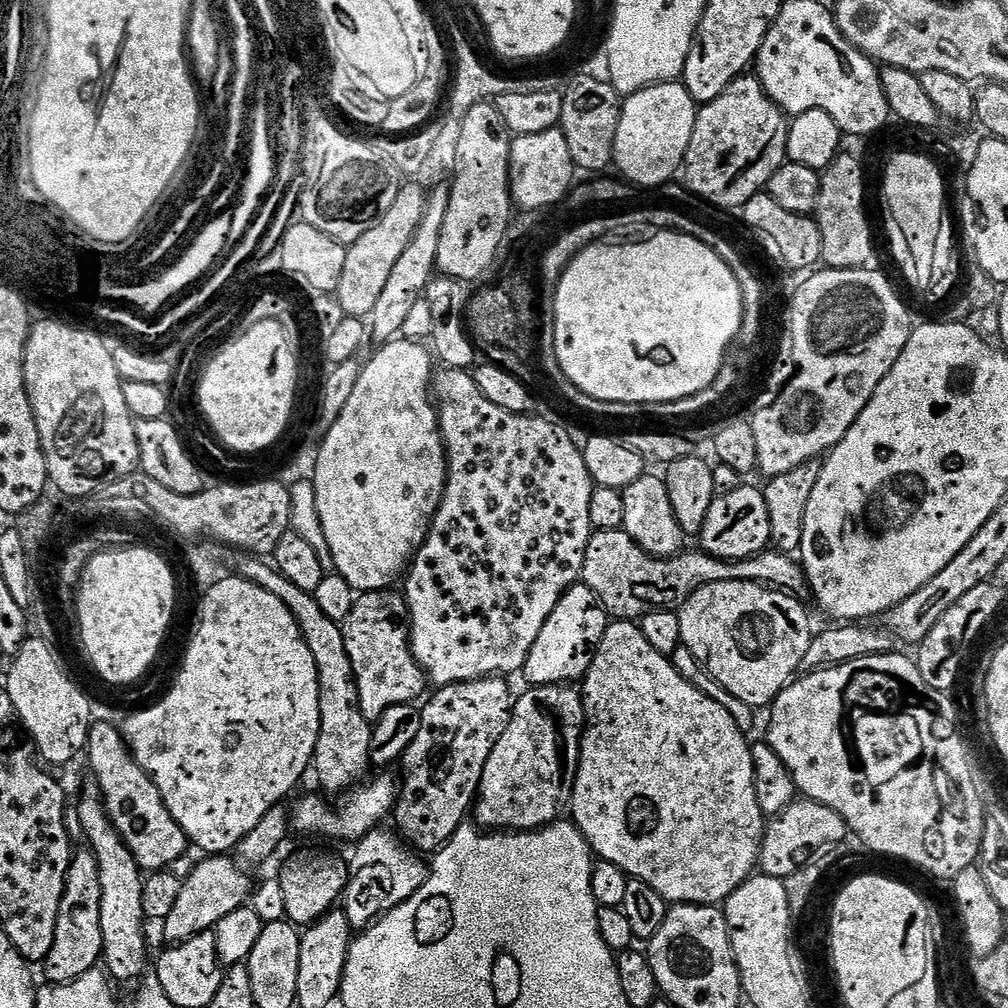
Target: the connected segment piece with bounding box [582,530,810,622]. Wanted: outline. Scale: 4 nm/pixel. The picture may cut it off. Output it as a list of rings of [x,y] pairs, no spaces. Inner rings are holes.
[[[622,530],[593,531],[586,546],[582,582],[594,590],[609,617],[633,622],[650,614],[650,610],[675,612],[702,586],[714,582],[754,582],[797,598],[809,595],[810,587],[803,567],[799,559],[789,553],[765,550],[750,558],[723,560],[703,550],[688,551],[674,556],[651,556]]]

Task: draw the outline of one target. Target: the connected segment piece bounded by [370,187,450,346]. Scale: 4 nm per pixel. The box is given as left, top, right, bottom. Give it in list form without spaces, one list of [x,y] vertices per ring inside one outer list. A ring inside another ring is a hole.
[[[436,188],[428,192],[426,210],[422,214],[422,222],[410,242],[406,246],[402,258],[394,266],[390,279],[382,289],[382,295],[374,306],[370,317],[370,336],[377,341],[377,345],[383,346],[399,337],[402,333],[402,325],[406,322],[409,311],[427,293],[428,281],[437,271],[436,259],[438,258],[438,238],[442,238],[442,222],[446,222],[446,210],[448,209],[449,189]]]

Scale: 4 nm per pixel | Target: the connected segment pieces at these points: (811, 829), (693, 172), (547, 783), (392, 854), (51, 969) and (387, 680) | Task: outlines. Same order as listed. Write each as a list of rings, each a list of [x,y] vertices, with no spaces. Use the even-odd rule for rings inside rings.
[[[797,799],[781,815],[775,817],[764,829],[764,841],[760,847],[759,871],[784,881],[790,874],[802,870],[811,860],[822,855],[838,842],[849,839],[850,829],[845,820],[830,806],[817,800]]]
[[[745,74],[734,78],[718,98],[703,105],[696,113],[694,134],[690,134],[690,146],[684,155],[682,177],[688,188],[696,196],[717,204],[720,208],[743,209],[750,198],[767,189],[774,170],[778,170],[788,160],[786,142],[788,141],[789,117],[771,100],[755,74]]]
[[[537,684],[515,697],[512,717],[482,771],[474,803],[475,823],[484,830],[530,832],[565,815],[580,765],[584,698],[572,684]]]
[[[380,827],[370,831],[356,845],[356,852],[350,858],[350,871],[348,885],[342,895],[342,911],[347,916],[354,930],[363,930],[371,923],[375,923],[381,916],[390,910],[397,908],[402,902],[408,901],[414,894],[425,885],[431,872],[429,863],[412,847],[406,840],[393,829]]]
[[[77,851],[66,874],[62,906],[58,906],[58,922],[54,926],[54,946],[42,961],[48,984],[69,984],[101,963],[102,946],[102,886],[98,882],[98,862],[91,851]]]
[[[396,590],[362,592],[357,595],[354,610],[342,622],[346,654],[354,666],[362,714],[370,722],[382,718],[390,706],[419,701],[424,692],[426,673],[412,653],[412,625],[408,602]]]

